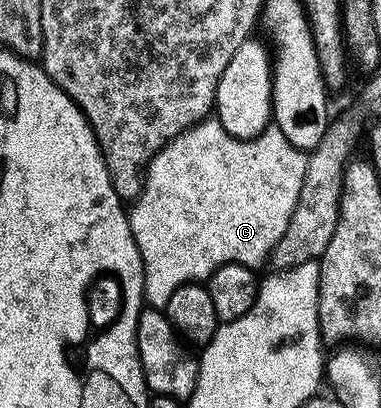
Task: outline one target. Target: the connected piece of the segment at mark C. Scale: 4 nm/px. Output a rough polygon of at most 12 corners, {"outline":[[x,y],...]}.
{"outline":[[206,117],[159,149],[128,208],[150,308],[197,276],[197,227],[256,268],[306,152]]}

